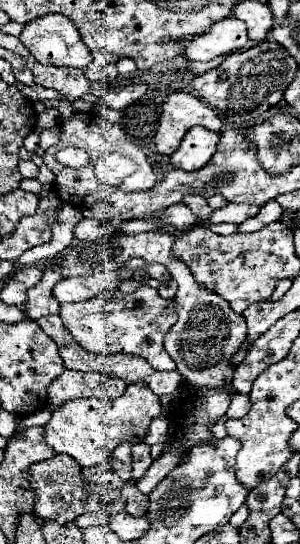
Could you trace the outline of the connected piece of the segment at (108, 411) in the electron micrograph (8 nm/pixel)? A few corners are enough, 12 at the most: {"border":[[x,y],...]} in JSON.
{"border":[[142,381],[116,401],[66,401],[44,441],[94,467],[142,441],[160,399]]}

